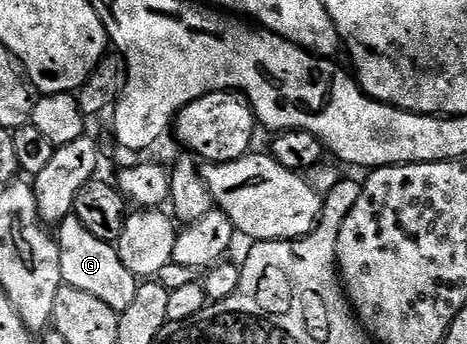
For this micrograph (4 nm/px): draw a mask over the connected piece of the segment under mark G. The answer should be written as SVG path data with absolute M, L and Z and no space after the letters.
M72 213L57 224L56 238L60 249L60 273L65 286L84 289L84 293L92 293L92 297L104 301L104 305L119 313L132 305L140 279L126 268L124 261L120 261L115 244L92 237L92 233L88 233Z

